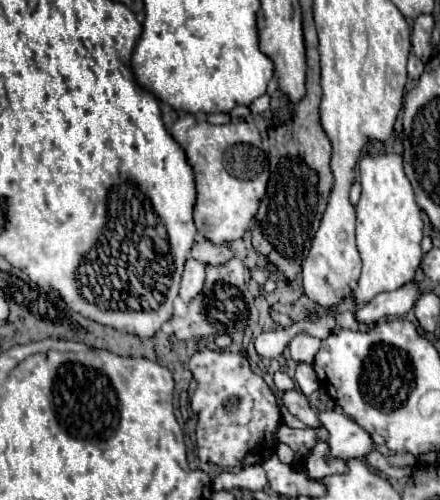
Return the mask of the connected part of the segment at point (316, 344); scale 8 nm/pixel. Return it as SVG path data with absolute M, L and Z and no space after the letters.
M304 334L294 336L290 340L290 344L288 344L290 358L294 362L312 362L314 354L318 352L318 348L320 348L320 340L312 338L312 336L304 336Z

